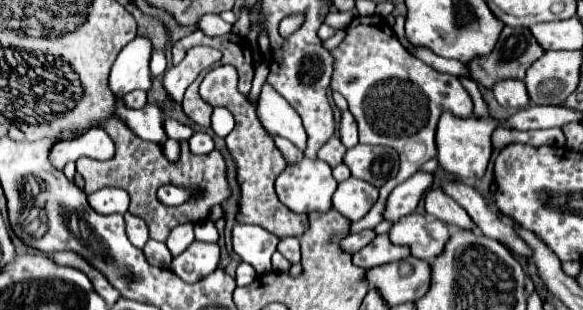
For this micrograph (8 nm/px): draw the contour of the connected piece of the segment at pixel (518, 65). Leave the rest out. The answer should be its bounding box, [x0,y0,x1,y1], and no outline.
[468,27,544,89]

